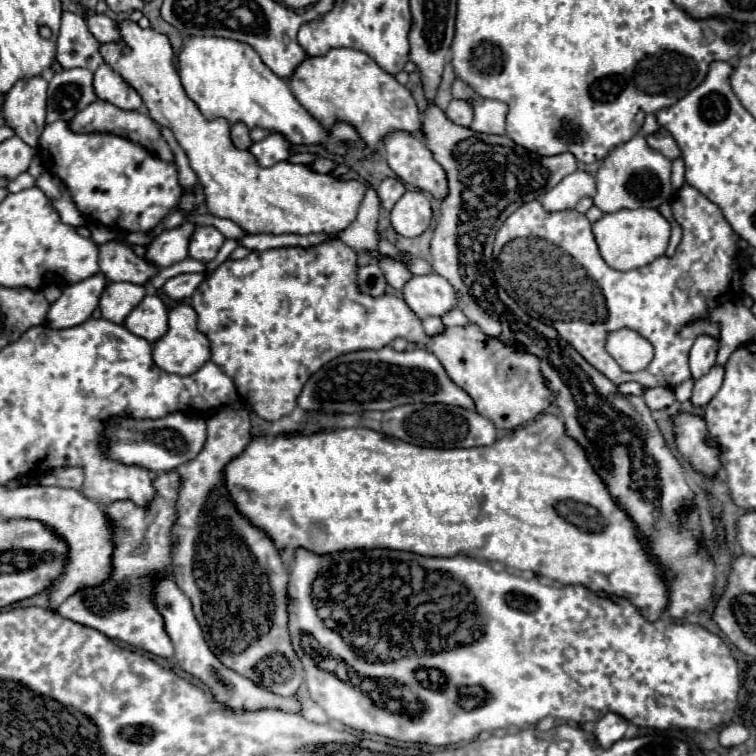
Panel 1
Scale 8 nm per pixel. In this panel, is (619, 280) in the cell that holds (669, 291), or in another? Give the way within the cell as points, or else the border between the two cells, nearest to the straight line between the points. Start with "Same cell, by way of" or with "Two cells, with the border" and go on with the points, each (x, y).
Same cell, by way of (646, 280)

